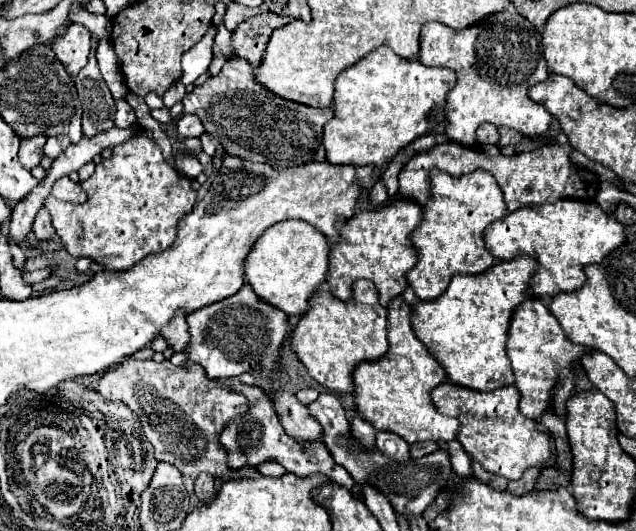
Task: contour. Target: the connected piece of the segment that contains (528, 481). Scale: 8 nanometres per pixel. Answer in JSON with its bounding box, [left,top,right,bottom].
[506,468,541,496]

